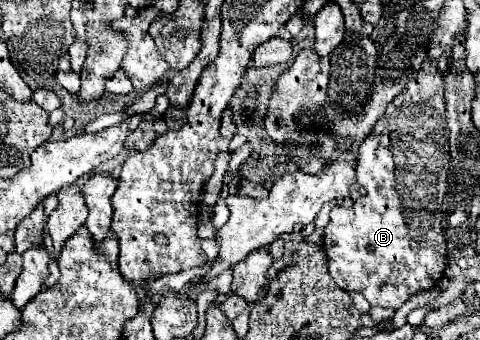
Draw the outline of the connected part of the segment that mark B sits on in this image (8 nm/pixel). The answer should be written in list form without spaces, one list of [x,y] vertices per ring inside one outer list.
[[[426,61],[422,69],[406,83],[406,91],[388,103],[384,115],[376,121],[372,133],[358,149],[356,177],[366,189],[366,195],[350,207],[336,205],[330,211],[322,247],[328,257],[328,271],[340,289],[360,291],[370,305],[396,311],[414,293],[436,287],[448,261],[448,247],[442,229],[442,203],[444,185],[448,187],[448,173],[450,129],[446,121],[444,83],[436,71],[436,63]]]

